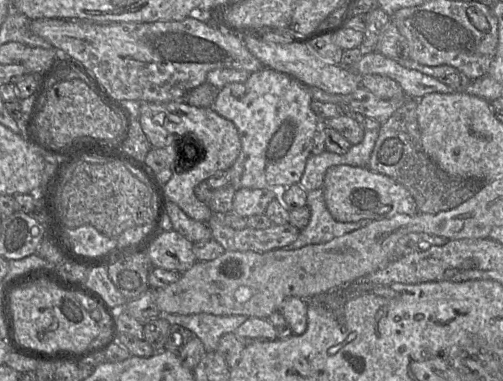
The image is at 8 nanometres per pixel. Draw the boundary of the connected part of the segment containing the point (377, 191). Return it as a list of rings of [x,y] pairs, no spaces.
[[[336,165],[327,169],[323,181],[324,200],[331,216],[340,222],[378,220],[397,214],[415,215],[416,203],[409,191],[392,178],[368,167]]]

